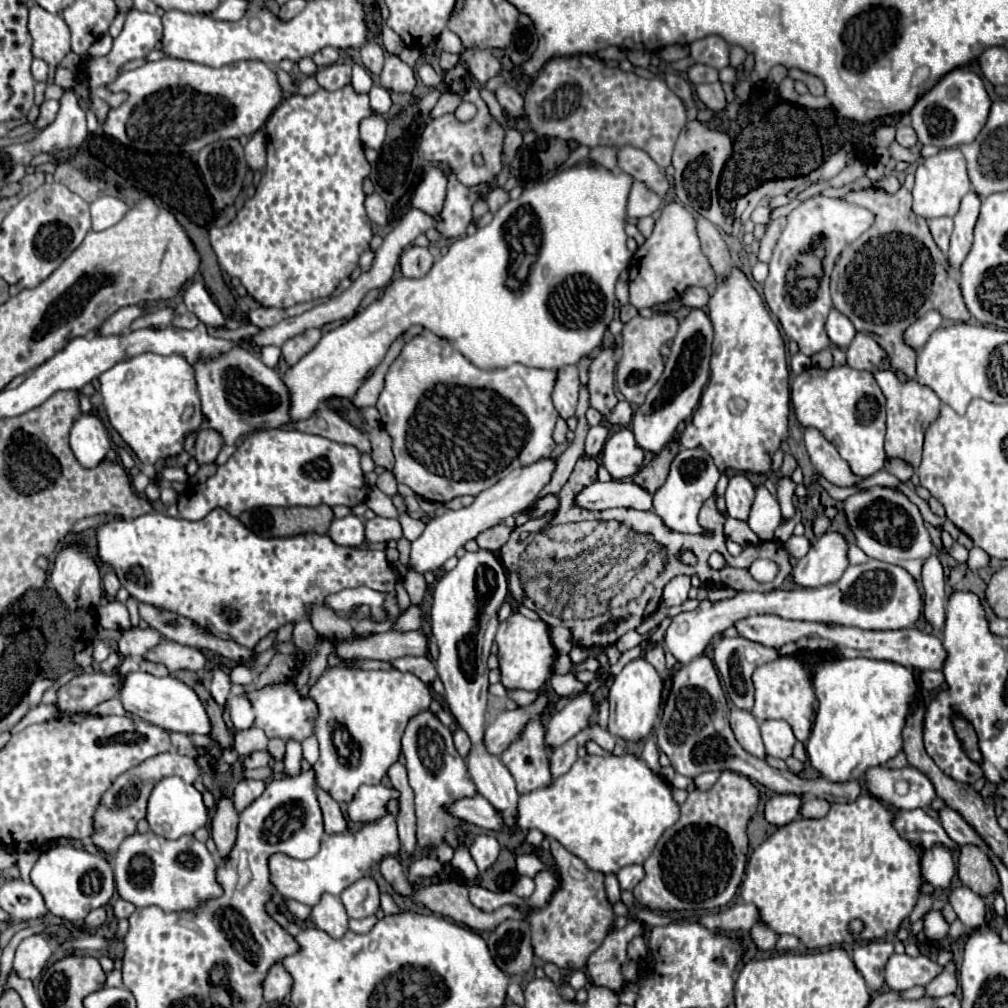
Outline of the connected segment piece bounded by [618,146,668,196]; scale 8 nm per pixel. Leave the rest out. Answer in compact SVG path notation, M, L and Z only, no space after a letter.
M634 146L618 148L618 168L630 174L632 178L646 182L660 196L664 196L668 190L666 176L660 174L660 168L656 166L656 162L640 148L634 148Z

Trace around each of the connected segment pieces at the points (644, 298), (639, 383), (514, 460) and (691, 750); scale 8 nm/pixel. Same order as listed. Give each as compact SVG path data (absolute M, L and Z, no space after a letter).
M670 202L664 206L656 226L646 238L646 242L634 252L632 262L628 266L628 282L630 282L630 304L636 308L650 308L656 304L664 304L680 298L690 286L712 286L716 282L716 274L708 264L700 248L700 240L696 236L694 216L682 204Z
M654 314L652 318L632 318L622 330L622 358L616 368L618 390L630 404L644 404L648 390L658 382L664 370L660 348L664 342L672 340L678 330L678 320L670 314Z
M428 330L408 340L400 356L392 362L376 404L382 426L394 440L396 480L432 502L446 504L456 496L478 496L508 476L510 470L550 456L556 446L552 430L558 418L550 398L554 380L556 374L552 370L528 368L524 364L494 370L476 368L462 352L456 352L448 340Z
M698 656L690 664L680 666L672 680L670 696L664 704L664 714L660 728L656 730L656 742L660 750L670 758L672 768L688 778L696 778L710 770L732 770L744 774L752 782L766 786L776 794L796 794L796 796L816 796L830 804L852 802L860 796L860 784L856 780L834 784L826 778L802 778L790 770L776 770L768 766L762 758L756 758L736 742L728 724L728 704L720 686L716 668L708 656Z

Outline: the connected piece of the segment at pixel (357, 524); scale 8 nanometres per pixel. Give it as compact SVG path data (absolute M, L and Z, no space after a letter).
M350 514L332 522L328 530L330 538L340 546L362 546L364 544L364 520Z

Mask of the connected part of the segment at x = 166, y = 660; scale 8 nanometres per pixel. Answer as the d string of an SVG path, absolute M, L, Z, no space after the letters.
M162 640L158 646L150 648L144 654L144 660L164 664L170 672L176 672L176 670L194 670L194 672L198 672L206 664L206 658L198 648L176 644L172 640Z

